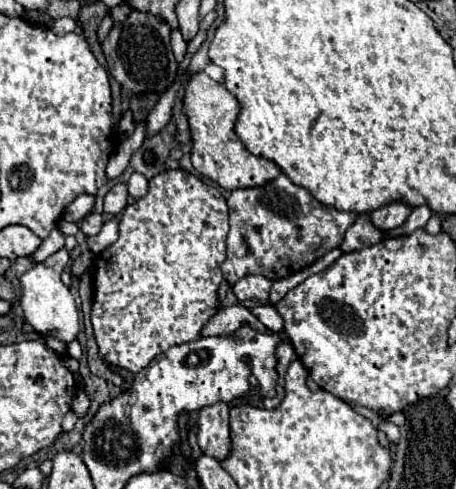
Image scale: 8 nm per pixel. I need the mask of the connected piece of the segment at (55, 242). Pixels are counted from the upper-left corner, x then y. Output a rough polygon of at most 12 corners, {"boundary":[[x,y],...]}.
{"boundary":[[53,229],[51,235],[33,253],[33,263],[47,257],[63,249],[65,233]]}

